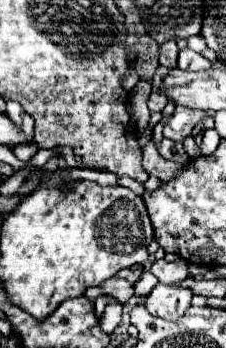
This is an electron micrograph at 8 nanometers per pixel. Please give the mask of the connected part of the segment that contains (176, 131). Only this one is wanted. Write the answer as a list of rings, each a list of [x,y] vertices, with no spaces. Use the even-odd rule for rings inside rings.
[[[176,106],[172,117],[165,123],[163,136],[175,142],[185,140],[198,122],[207,115],[207,112],[201,110],[192,110],[184,106]]]

